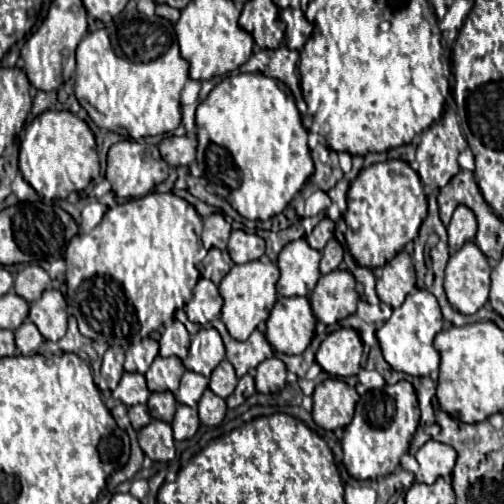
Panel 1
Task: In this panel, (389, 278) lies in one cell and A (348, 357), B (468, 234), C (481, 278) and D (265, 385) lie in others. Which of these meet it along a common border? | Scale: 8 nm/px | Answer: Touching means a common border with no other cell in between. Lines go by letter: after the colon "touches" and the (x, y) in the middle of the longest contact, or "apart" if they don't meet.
A: apart
B: apart
C: apart
D: apart

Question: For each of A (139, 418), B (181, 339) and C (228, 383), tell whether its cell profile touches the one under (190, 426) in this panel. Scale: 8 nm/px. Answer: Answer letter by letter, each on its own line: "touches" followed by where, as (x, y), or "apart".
A: apart
B: apart
C: apart

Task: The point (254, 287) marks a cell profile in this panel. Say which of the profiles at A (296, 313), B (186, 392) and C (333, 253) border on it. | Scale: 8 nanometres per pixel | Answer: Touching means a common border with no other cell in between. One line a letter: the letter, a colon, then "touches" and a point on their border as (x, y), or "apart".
A: touches (270, 310)
B: apart
C: apart

